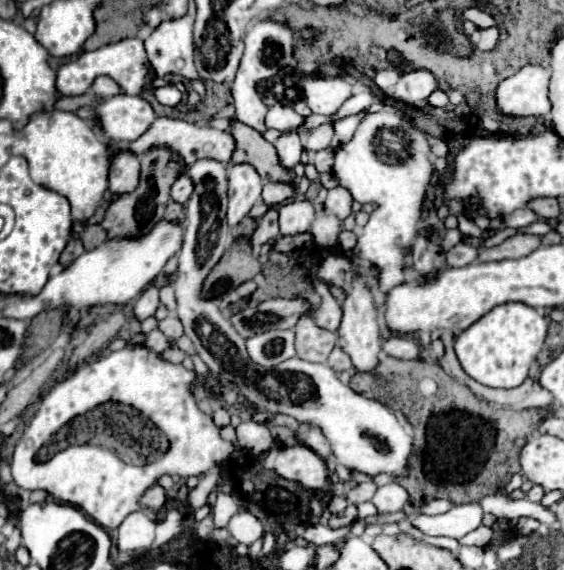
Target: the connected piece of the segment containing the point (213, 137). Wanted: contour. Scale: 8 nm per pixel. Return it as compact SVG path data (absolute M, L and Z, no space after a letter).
M165 117L155 119L151 129L145 135L141 135L137 141L129 143L127 147L133 153L139 155L145 149L149 149L149 145L169 145L171 149L177 149L177 153L181 153L185 163L193 163L193 161L197 161L201 157L213 157L217 161L229 163L229 159L233 157L233 151L235 151L235 139L233 139L233 135L229 131L219 131L219 129L213 129L213 127L187 123L187 121L181 121L181 119L165 119Z

